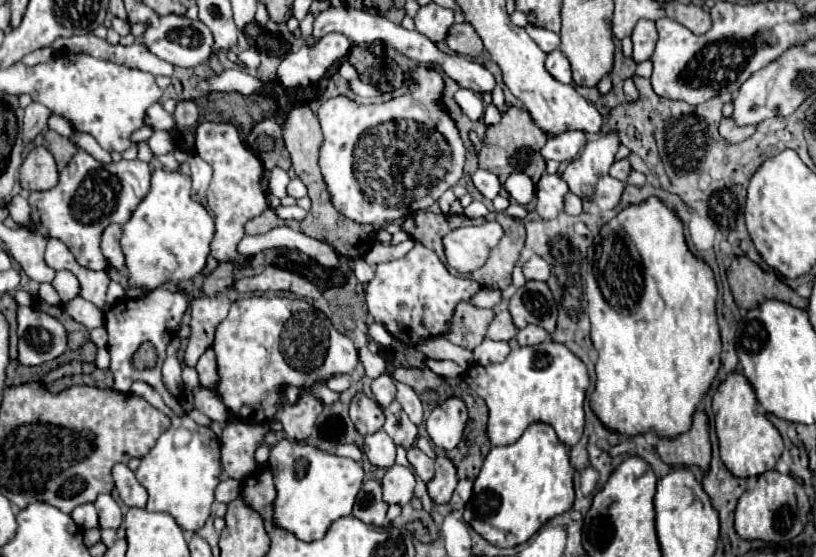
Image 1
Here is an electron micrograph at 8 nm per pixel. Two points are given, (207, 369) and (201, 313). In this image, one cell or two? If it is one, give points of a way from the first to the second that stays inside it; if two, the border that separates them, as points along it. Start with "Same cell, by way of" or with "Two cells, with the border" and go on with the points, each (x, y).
Two cells, with the border (195, 367), (195, 364), (197, 364), (197, 362), (200, 360), (200, 357), (208, 349), (213, 348)

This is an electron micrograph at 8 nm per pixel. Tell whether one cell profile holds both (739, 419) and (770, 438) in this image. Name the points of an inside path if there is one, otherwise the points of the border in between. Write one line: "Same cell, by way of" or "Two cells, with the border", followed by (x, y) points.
Same cell, by way of (769, 432)

